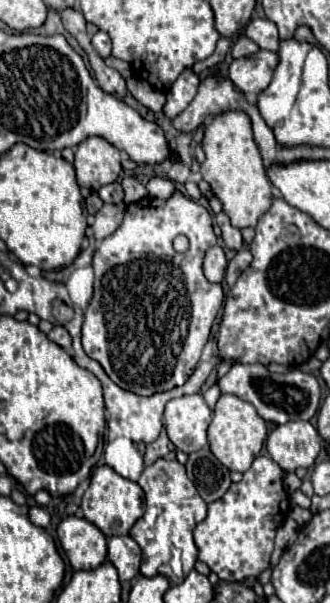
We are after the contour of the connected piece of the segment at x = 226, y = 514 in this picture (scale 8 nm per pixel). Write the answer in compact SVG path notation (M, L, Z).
M258 456L244 472L242 482L232 484L220 500L208 504L206 520L194 528L194 542L198 546L198 560L206 562L220 580L240 582L246 576L258 578L268 568L276 528L290 510L282 474L282 468L272 458Z

